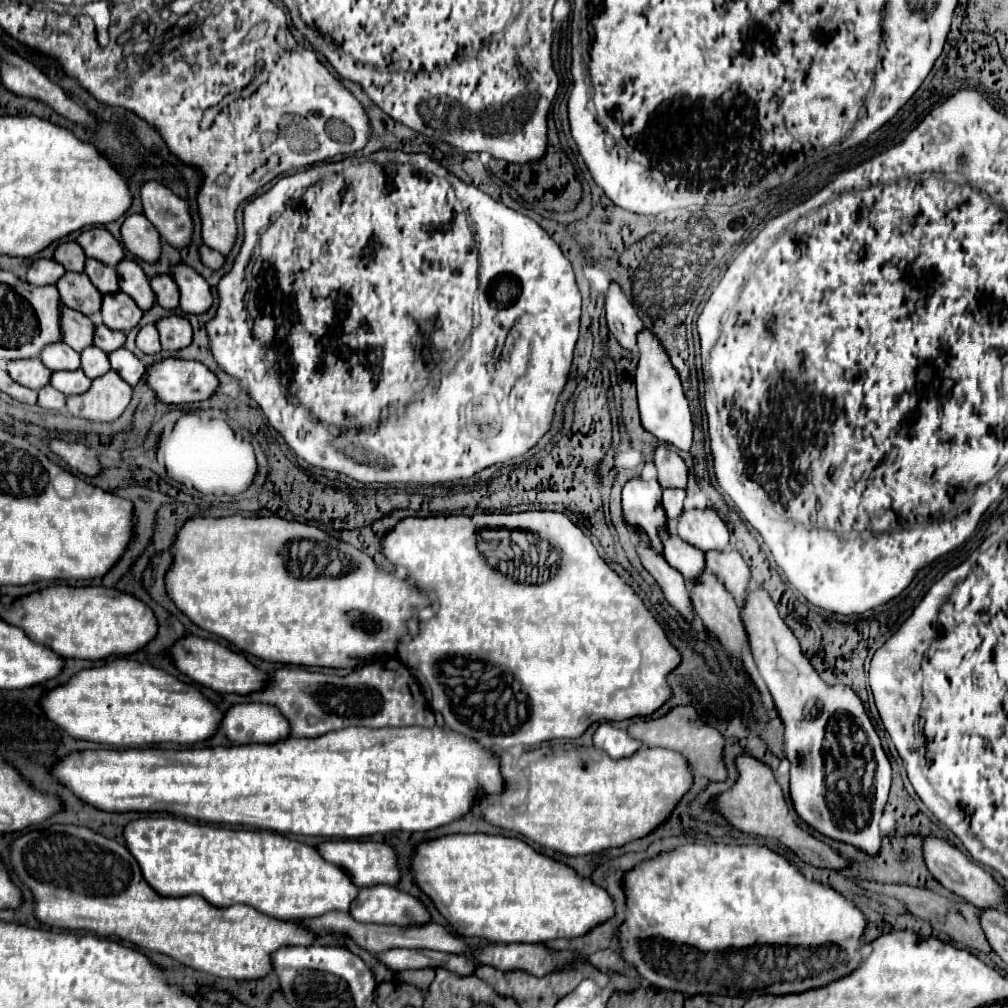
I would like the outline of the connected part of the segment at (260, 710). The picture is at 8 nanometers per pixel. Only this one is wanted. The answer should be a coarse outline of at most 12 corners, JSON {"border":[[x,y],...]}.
{"border":[[241,703],[223,713],[231,743],[273,743],[289,735],[277,707]]}

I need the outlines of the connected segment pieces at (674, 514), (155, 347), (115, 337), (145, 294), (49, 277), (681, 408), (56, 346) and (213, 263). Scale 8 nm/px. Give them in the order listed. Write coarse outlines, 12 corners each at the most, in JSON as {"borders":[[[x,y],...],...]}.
{"borders":[[[663,491],[663,507],[669,521],[679,519],[685,491]],[[145,325],[137,333],[137,347],[159,353],[159,333],[155,325]],[[95,323],[93,345],[105,353],[123,347],[125,333]],[[137,261],[115,267],[119,289],[145,311],[155,303],[149,279]],[[33,259],[31,285],[55,285],[65,269],[53,259]],[[655,333],[637,335],[641,425],[679,451],[693,419],[679,371]],[[49,343],[39,359],[51,371],[79,369],[79,353]],[[199,247],[199,257],[209,269],[219,269],[225,261],[219,251]]]}

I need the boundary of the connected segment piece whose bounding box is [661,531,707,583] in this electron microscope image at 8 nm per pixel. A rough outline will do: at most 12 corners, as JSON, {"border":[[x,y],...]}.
{"border":[[661,531],[665,561],[685,581],[695,583],[705,567],[705,553]]}

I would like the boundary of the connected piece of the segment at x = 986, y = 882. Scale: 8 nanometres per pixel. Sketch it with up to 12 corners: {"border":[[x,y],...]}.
{"border":[[923,833],[931,875],[975,907],[1003,909],[1003,887],[955,845]]}

